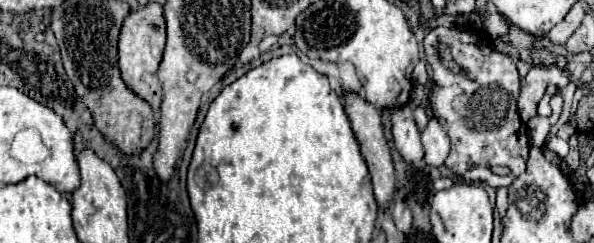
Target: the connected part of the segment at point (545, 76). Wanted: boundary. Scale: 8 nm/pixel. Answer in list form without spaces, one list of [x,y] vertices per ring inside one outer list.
[[[532,67],[524,79],[522,85],[522,93],[518,97],[518,109],[520,109],[520,117],[524,121],[532,119],[536,115],[536,105],[542,99],[546,85],[558,85],[560,89],[566,87],[570,83],[570,79],[566,75],[562,75],[562,71],[558,67]]]

